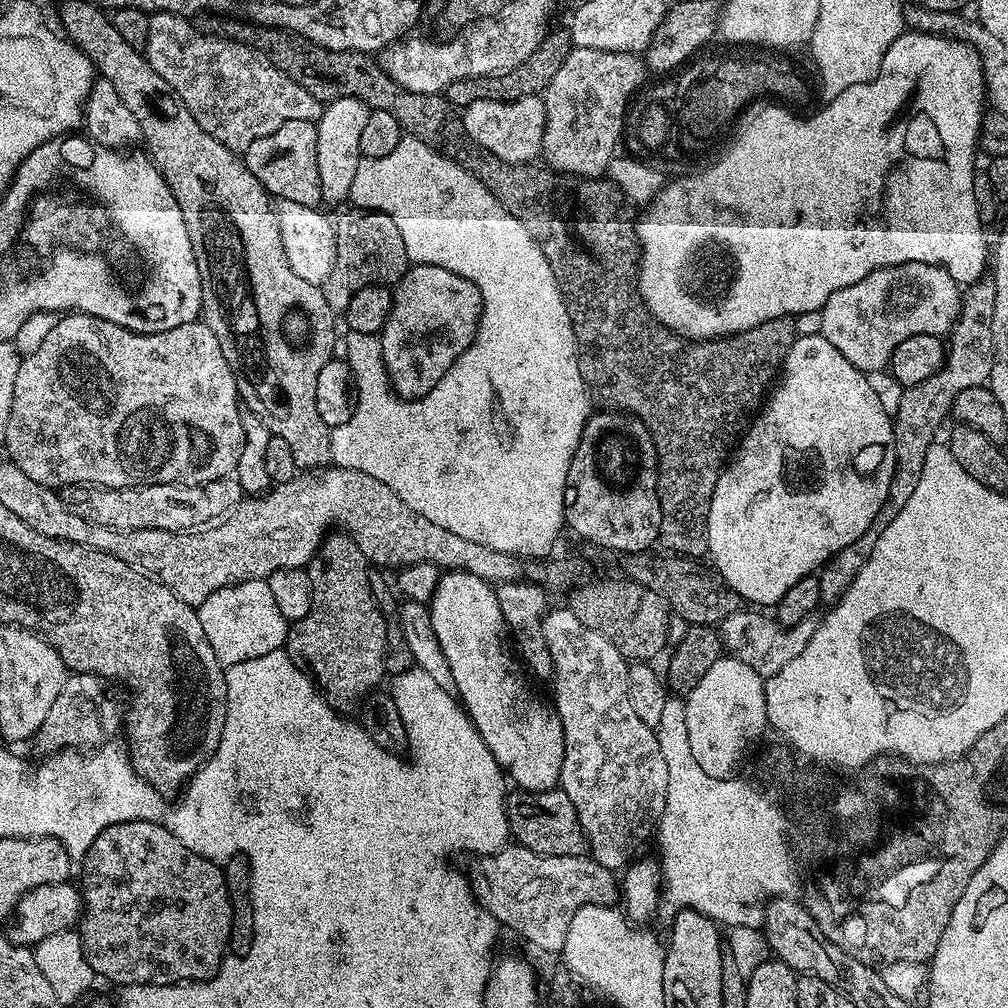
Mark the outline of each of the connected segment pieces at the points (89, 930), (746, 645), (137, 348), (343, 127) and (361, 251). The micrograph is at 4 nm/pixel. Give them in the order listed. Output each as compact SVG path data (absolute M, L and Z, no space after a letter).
M144 820L118 822L102 830L90 846L84 864L84 884L82 883L82 915L78 933L84 944L85 956L95 975L105 976L112 984L190 984L197 980L211 980L220 971L225 956L229 955L228 939L232 933L232 900L224 881L224 869L215 860L207 860L192 848L182 846L182 842L169 828Z
M741 610L720 621L718 625L720 643L736 659L746 662L746 666L750 666L750 670L754 670L761 678L778 674L778 670L782 670L782 666L786 666L786 662L798 658L798 654L802 654L802 650L806 650L810 638L814 638L814 630L818 623L815 615L807 616L801 624L788 627L779 624L771 615L763 616L760 613L763 611L748 611L752 612Z
M74 312L61 315L56 321L54 330L50 330L50 334L46 334L42 346L38 346L38 350L34 350L34 354L21 359L18 366L18 379L14 382L14 402L10 406L10 418L6 422L6 430L2 434L2 440L8 447L7 459L16 464L18 470L23 470L27 476L34 478L34 482L53 490L67 488L73 484L99 484L101 488L139 488L142 484L205 484L211 480L223 480L235 473L236 463L244 449L244 416L242 415L240 393L236 391L236 379L226 362L226 354L222 354L222 346L218 346L218 338L214 338L214 330L210 330L208 324L194 319L188 324L174 326L174 330L162 330L158 334L142 334L141 332L131 332L114 322L106 322L102 318L91 316L85 312Z
M344 96L341 99L331 99L324 107L322 115L316 121L318 130L318 172L321 199L327 204L344 202L353 185L354 176L360 165L361 134L366 126L369 108L360 99Z
M352 206L349 209L349 212L335 217L334 266L322 286L326 306L330 306L330 310L337 314L342 314L346 306L350 306L350 298L354 298L362 286L394 286L408 273L410 267L406 246L402 243L402 234L398 234L398 226L394 226L394 218L369 208Z

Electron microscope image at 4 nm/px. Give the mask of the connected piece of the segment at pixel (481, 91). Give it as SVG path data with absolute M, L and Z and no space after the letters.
M567 27L549 31L548 35L522 62L522 66L514 66L514 70L502 72L499 76L479 76L478 78L462 78L462 82L450 82L443 90L443 97L452 105L453 109L463 110L470 106L470 102L479 100L517 100L523 96L540 96L550 86L550 78L558 71L558 66L566 62L566 54L572 52L574 45L572 42L572 33Z

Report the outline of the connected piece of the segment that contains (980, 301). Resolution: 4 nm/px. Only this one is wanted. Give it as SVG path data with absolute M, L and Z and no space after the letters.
M981 278L976 283L967 285L960 298L960 317L946 336L944 365L930 378L926 378L926 382L918 382L899 393L900 401L897 402L896 412L894 408L892 416L896 469L890 482L888 497L882 510L878 510L874 522L870 522L866 534L862 534L862 538L854 538L850 546L838 550L838 554L834 554L832 559L819 569L820 598L825 605L838 603L846 594L846 590L850 590L854 578L858 578L858 570L866 566L866 558L870 558L878 538L882 538L886 526L890 526L890 522L898 518L898 510L906 506L906 498L914 494L918 478L922 474L922 462L926 462L926 454L937 439L936 431L939 430L944 416L946 420L951 413L954 398L958 398L962 390L987 385L990 370L994 366L994 338L990 334L990 322L993 318L994 286L991 279Z

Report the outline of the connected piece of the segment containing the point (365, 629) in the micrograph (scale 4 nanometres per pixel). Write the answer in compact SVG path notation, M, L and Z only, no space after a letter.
M339 530L325 536L320 549L306 565L306 571L312 587L310 610L306 618L295 621L288 629L286 651L294 666L301 668L312 679L324 701L337 712L344 714L361 703L369 692L384 676L384 655L388 652L388 624L384 621L384 612L379 608L378 597L372 590L368 577L370 565L368 559L358 550L358 546L348 537L348 533Z

